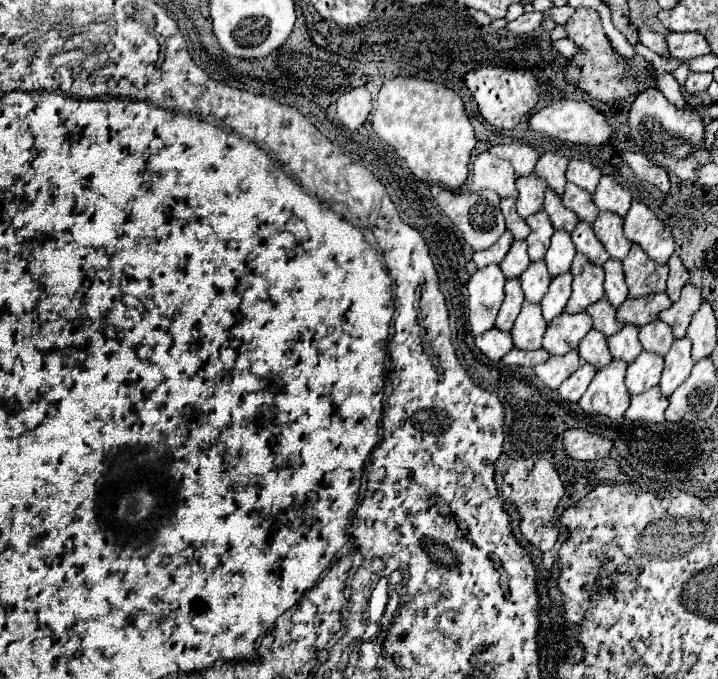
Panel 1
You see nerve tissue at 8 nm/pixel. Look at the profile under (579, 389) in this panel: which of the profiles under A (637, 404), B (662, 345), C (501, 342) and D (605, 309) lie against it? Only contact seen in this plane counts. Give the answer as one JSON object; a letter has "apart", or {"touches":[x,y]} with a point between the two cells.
{"A":"apart","B":"apart","C":"apart","D":"apart"}

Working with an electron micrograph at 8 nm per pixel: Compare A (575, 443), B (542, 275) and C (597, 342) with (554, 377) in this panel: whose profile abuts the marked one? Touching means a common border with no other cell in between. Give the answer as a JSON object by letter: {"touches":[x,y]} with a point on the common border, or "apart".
{"A":"apart","B":"apart","C":{"touches":[579,355]}}

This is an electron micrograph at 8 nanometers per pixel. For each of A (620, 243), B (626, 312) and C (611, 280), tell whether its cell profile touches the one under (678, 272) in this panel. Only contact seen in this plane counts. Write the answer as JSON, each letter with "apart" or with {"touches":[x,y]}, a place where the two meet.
{"A":"apart","B":{"touches":[668,296]},"C":"apart"}

